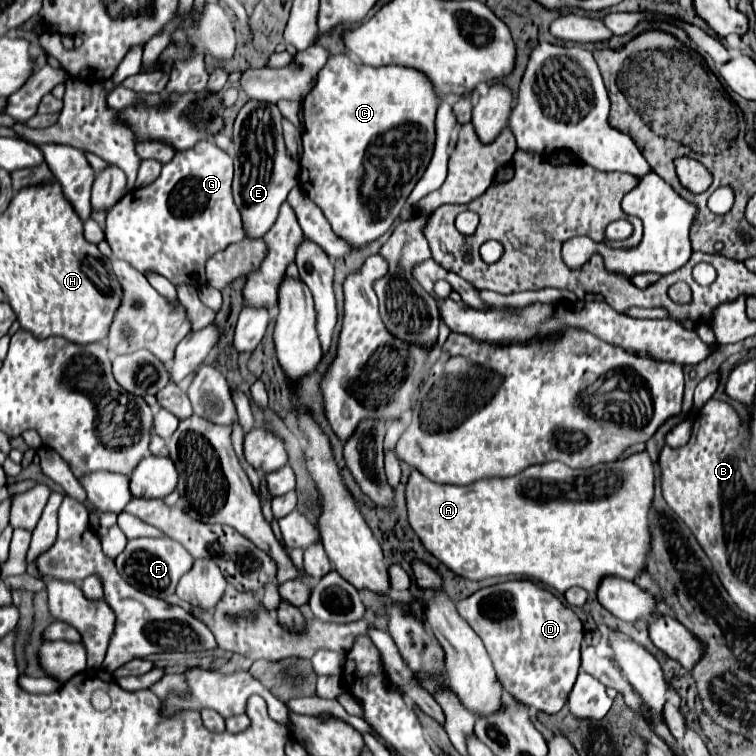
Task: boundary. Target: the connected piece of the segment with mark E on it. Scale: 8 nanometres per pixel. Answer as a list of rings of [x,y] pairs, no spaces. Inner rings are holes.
[[[250,100],[234,120],[234,202],[242,214],[246,238],[262,238],[278,218],[278,210],[292,186],[298,184],[300,164],[286,152],[282,138],[282,114],[276,104]]]

